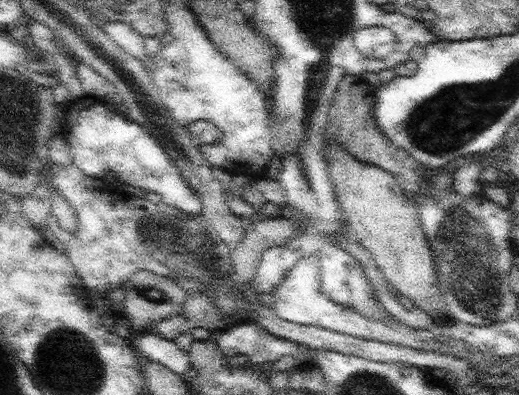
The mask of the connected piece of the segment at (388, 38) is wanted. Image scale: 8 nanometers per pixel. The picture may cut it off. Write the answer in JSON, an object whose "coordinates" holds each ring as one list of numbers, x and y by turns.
{"coordinates":[[369,26,356,30,354,45,369,58,386,59,395,52,398,40,395,33,386,26]]}

